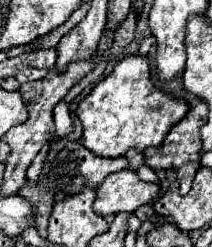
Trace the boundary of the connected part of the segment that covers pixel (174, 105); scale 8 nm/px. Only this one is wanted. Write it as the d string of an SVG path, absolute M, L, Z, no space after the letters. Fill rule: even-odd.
M128 55L100 81L78 105L76 115L84 125L84 145L102 157L120 157L128 149L160 147L168 131L188 113L188 103L158 89L150 79L150 63L142 55Z

